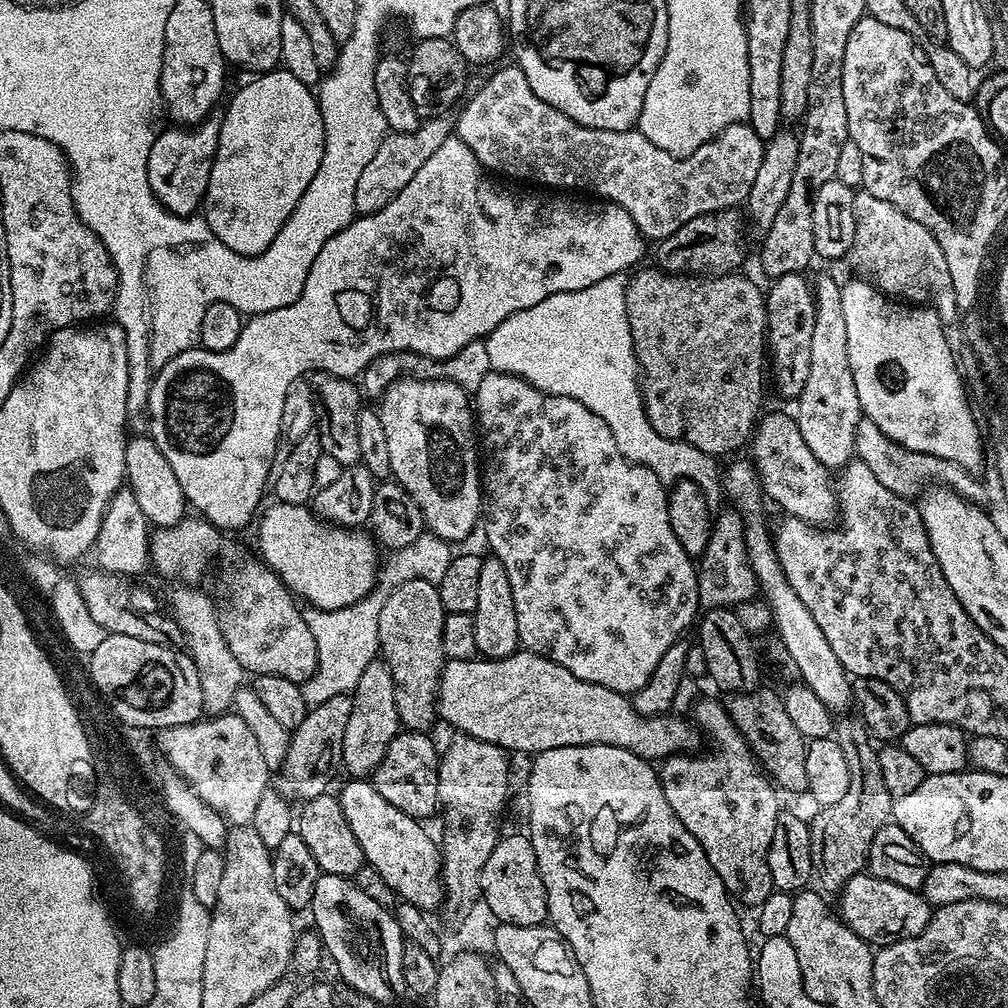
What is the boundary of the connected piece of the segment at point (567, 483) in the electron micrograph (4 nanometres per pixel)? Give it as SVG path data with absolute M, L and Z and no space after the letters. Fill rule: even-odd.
M491 371L482 378L474 391L474 420L478 425L479 447L488 451L488 457L482 460L482 532L484 528L484 536L492 547L491 555L506 566L506 578L510 578L510 590L514 590L514 614L518 614L520 644L527 651L536 652L570 670L574 678L606 686L615 692L637 692L646 686L646 678L654 674L654 666L662 662L662 654L666 654L666 650L685 635L684 631L691 624L693 627L702 608L697 565L693 557L682 550L678 538L674 538L674 530L670 530L669 489L654 470L628 460L622 450L618 450L610 426L606 426L598 414L586 410L582 402L565 396L552 396L517 376Z

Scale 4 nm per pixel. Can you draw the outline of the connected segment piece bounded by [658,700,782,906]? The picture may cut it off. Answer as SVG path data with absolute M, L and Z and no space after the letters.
M700 700L692 708L691 719L695 727L705 737L712 739L712 749L699 754L677 754L668 757L659 765L660 785L666 794L666 802L670 802L670 810L678 814L678 822L698 838L702 850L706 850L706 858L710 858L710 866L722 878L722 886L733 901L758 906L766 902L766 898L774 889L770 878L770 838L774 838L774 826L778 822L782 805L776 795L777 789L771 779L762 771L752 749L741 736L738 726L730 718L727 707L716 700Z

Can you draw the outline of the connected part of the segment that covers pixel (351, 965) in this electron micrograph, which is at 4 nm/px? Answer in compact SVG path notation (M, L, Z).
M325 876L318 878L314 886L314 894L310 905L310 913L315 931L320 934L324 943L324 951L336 963L340 976L360 996L373 1000L376 1004L388 1004L395 996L405 995L406 989L402 982L402 954L406 943L404 935L395 915L389 909L378 906L374 898L369 898L358 890L358 886L346 876Z

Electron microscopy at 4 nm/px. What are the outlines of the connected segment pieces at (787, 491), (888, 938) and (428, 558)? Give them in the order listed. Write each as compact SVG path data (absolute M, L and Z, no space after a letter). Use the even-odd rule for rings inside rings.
M772 412L761 415L750 437L750 459L760 480L763 495L781 508L784 516L793 516L817 526L827 525L838 516L838 501L833 477L802 439L795 415ZM772 499L772 500L771 500ZM828 520L828 521L827 521Z
M867 874L850 878L850 882L846 882L843 888L839 889L838 896L840 896L838 915L843 920L844 925L850 930L854 930L854 934L858 934L858 938L862 938L867 944L873 946L902 942L906 938L914 938L918 934L922 934L922 930L926 930L934 911L932 905L926 902L923 891L898 886L894 882L886 882L882 878L874 878Z
M425 531L410 542L410 546L398 548L387 553L376 573L376 587L364 600L354 602L350 606L342 606L338 610L322 610L311 606L303 609L306 626L310 626L310 634L314 634L314 646L318 650L316 672L302 687L304 701L309 704L321 704L326 698L346 696L358 686L358 678L362 678L362 670L377 659L380 643L378 642L378 614L382 614L382 606L386 606L386 598L393 588L417 578L426 578L439 586L450 567L454 555L453 545L449 541L438 538L434 533Z

